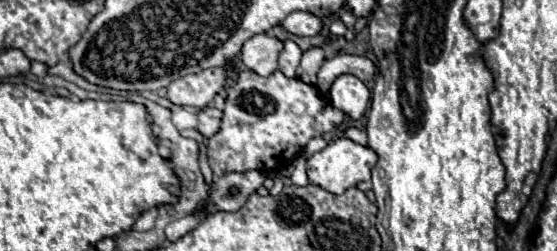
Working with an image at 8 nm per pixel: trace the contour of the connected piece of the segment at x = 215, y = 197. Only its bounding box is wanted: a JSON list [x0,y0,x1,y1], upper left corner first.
[210,170,264,212]

